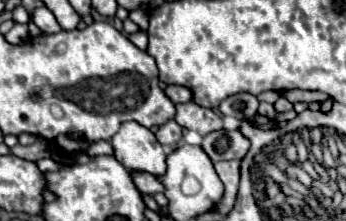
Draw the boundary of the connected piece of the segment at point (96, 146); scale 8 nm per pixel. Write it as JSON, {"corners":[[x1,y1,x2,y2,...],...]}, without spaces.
{"corners":[[93,142,91,146,87,146,87,150,83,150,89,156,99,156,99,154,113,154,113,148,109,142]]}

